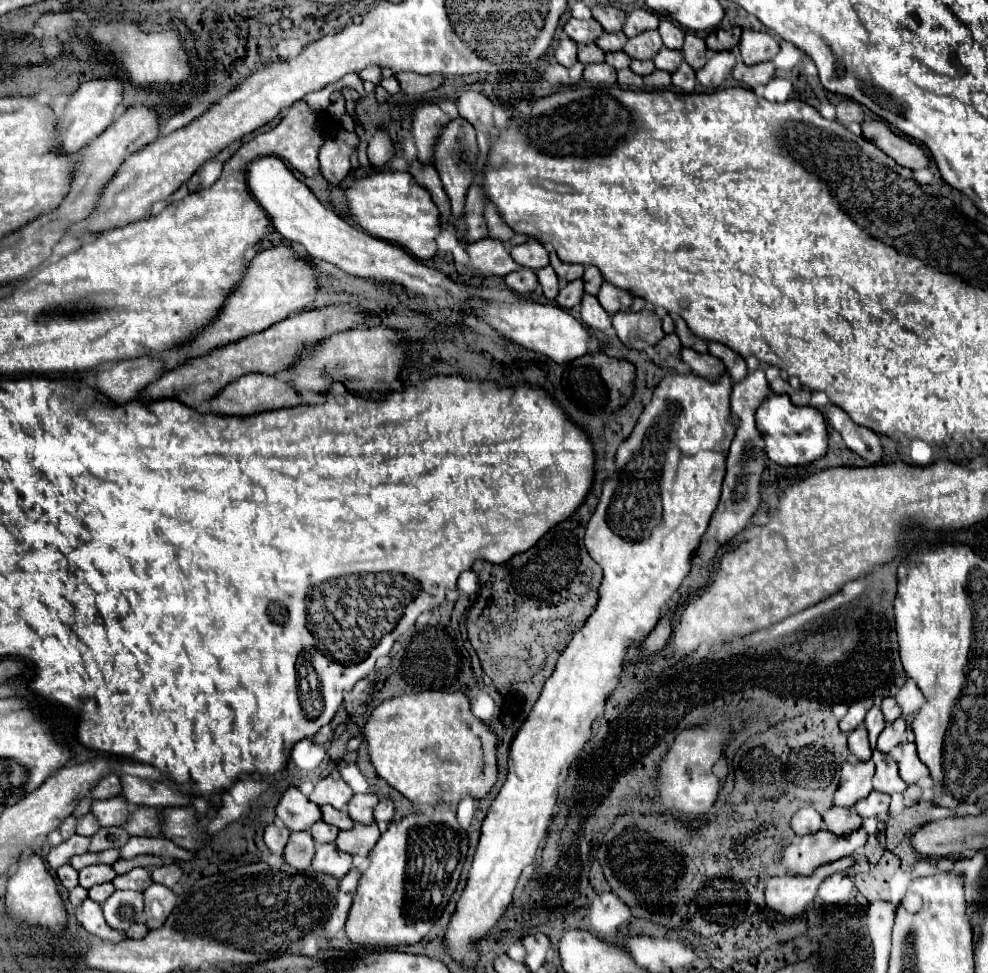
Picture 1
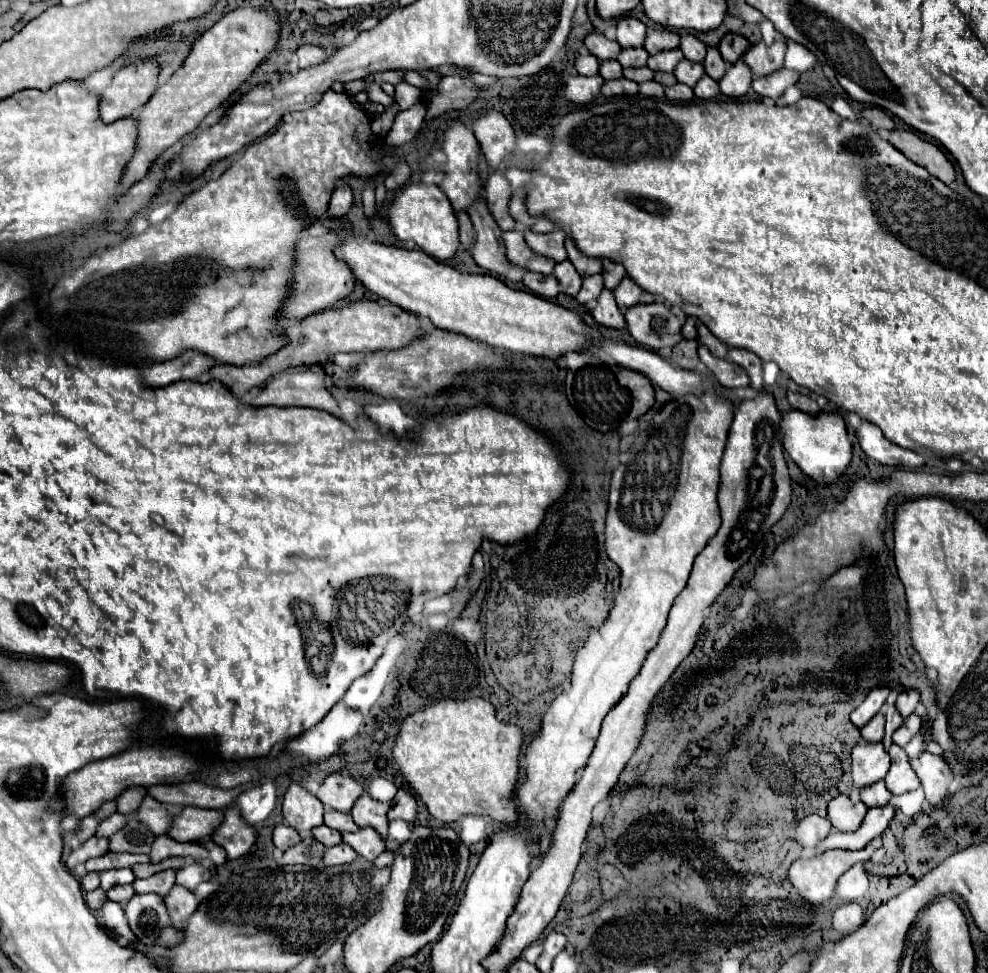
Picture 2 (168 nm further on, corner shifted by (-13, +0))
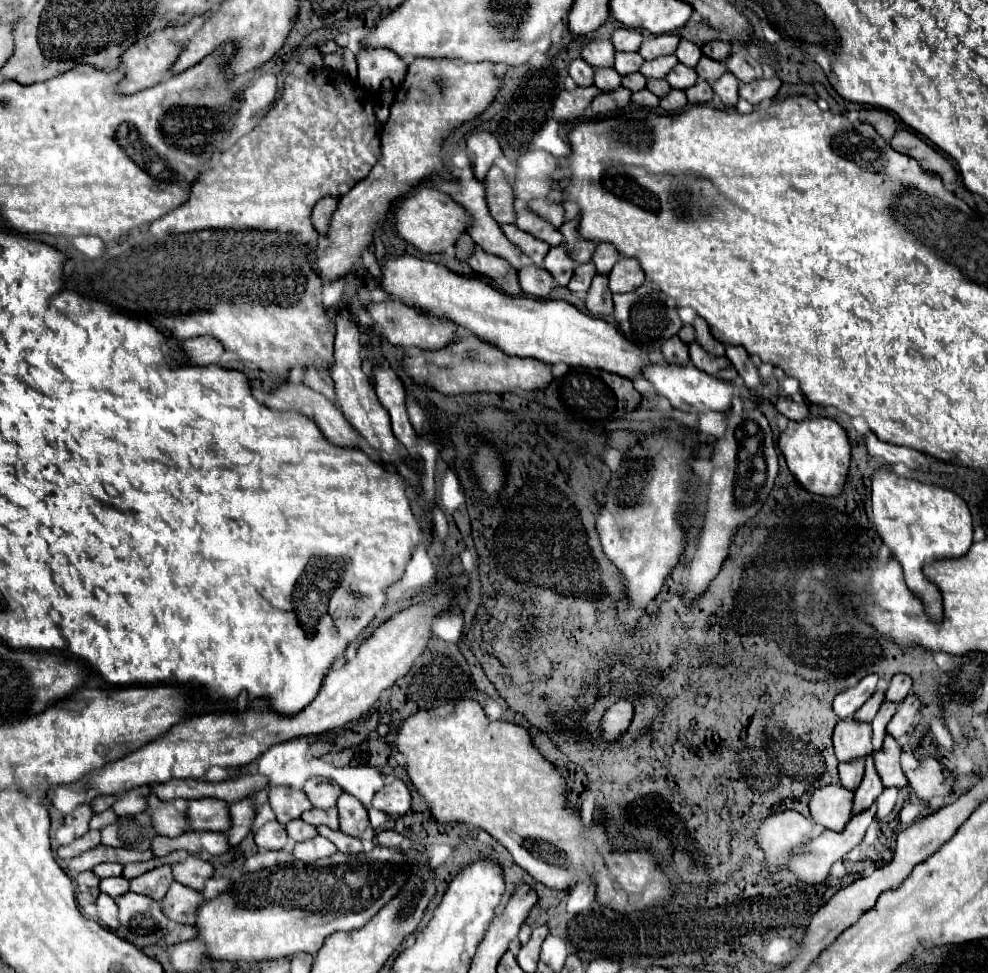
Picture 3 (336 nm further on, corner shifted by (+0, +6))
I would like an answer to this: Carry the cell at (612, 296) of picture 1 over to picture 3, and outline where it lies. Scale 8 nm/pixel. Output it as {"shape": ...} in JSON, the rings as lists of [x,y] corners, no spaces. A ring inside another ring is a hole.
{"shape":[[[620,258],[610,272],[612,292],[630,292],[644,282],[644,270],[636,258]]]}

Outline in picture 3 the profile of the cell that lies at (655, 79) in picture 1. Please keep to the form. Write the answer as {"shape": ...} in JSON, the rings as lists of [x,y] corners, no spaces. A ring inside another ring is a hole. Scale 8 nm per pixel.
{"shape":[[[672,90],[666,98],[660,100],[660,108],[666,110],[668,114],[674,114],[686,106],[688,106],[688,100],[686,100],[686,94],[682,90]]]}

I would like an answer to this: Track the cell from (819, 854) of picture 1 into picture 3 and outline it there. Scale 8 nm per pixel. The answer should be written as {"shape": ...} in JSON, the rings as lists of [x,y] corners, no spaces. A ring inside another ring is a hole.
{"shape":[[[872,754],[866,758],[866,770],[864,770],[864,778],[858,786],[858,790],[854,792],[856,798],[854,798],[854,812],[860,812],[860,810],[866,810],[880,794],[882,794],[884,786],[880,782],[880,776],[876,774],[876,768],[874,768],[874,762],[872,762]]]}

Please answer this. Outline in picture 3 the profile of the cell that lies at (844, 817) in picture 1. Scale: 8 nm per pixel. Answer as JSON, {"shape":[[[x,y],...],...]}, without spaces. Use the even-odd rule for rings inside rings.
{"shape":[[[828,784],[812,794],[810,814],[816,824],[840,832],[852,818],[852,804],[854,804],[852,790],[846,790],[840,784]]]}

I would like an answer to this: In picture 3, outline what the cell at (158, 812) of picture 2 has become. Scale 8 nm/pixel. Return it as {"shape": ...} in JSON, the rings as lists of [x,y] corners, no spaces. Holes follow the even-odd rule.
{"shape":[[[156,794],[148,796],[148,812],[152,812],[152,822],[162,836],[180,836],[188,832],[188,818],[180,814],[172,802],[160,800]]]}

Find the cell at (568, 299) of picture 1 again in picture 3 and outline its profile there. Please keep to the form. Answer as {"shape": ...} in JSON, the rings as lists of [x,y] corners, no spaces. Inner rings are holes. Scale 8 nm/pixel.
{"shape":[[[586,262],[586,264],[578,264],[576,270],[574,270],[574,276],[568,284],[568,288],[572,292],[586,292],[590,288],[590,282],[592,278],[596,276],[596,266],[592,262]]]}

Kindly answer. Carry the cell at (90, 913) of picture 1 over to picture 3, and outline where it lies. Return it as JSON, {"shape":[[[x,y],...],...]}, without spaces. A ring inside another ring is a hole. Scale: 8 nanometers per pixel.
{"shape":[[[100,894],[96,900],[98,906],[98,916],[100,920],[110,928],[110,930],[118,930],[120,922],[118,922],[118,906],[116,902],[108,896],[108,894]]]}

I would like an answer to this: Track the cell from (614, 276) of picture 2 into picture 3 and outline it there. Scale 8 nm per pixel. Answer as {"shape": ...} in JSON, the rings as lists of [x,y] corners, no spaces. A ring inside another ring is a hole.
{"shape":[[[600,242],[600,244],[596,246],[592,262],[596,264],[596,270],[598,270],[600,274],[610,274],[612,266],[614,266],[618,260],[620,260],[620,252],[618,252],[612,244],[608,244],[608,242],[602,244],[602,242]]]}

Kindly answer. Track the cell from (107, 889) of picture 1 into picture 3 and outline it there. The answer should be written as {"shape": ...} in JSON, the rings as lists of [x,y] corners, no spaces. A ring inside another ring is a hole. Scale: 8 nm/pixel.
{"shape":[[[118,876],[118,878],[104,878],[100,882],[100,890],[112,898],[116,896],[122,896],[124,892],[130,890],[130,882],[124,878],[124,876]]]}

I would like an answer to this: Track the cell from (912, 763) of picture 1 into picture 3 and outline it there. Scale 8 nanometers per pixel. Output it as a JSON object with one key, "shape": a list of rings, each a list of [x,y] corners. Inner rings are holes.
{"shape":[[[922,758],[920,766],[916,770],[906,772],[908,782],[914,790],[914,794],[922,800],[930,800],[934,796],[950,796],[952,794],[952,786],[946,782],[944,774],[942,774],[942,766],[938,760],[934,758]]]}

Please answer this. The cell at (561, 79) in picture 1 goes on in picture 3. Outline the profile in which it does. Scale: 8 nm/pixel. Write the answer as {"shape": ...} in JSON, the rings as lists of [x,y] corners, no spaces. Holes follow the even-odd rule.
{"shape":[[[588,86],[588,88],[576,88],[572,92],[562,90],[554,102],[554,120],[556,122],[572,122],[572,120],[580,120],[584,110],[590,106],[592,98],[600,94],[600,90],[596,86]]]}

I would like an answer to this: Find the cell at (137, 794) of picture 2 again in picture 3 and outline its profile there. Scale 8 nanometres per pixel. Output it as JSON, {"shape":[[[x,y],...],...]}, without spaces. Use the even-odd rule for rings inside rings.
{"shape":[[[140,786],[140,788],[134,788],[126,794],[122,794],[116,804],[112,806],[112,810],[118,814],[118,816],[132,816],[132,814],[140,814],[148,808],[148,794],[150,794],[150,788],[148,786]]]}

